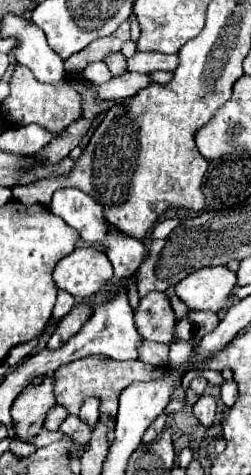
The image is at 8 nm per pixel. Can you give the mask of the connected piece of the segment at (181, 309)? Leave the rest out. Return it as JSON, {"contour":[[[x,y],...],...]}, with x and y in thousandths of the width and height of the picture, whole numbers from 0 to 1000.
{"contour":[[[673,606],[665,611],[665,619],[673,619],[673,627],[681,627],[681,644],[697,648],[697,661],[705,661],[705,669],[737,669],[761,653],[705,627],[705,619],[697,619],[697,611],[689,606]]]}

